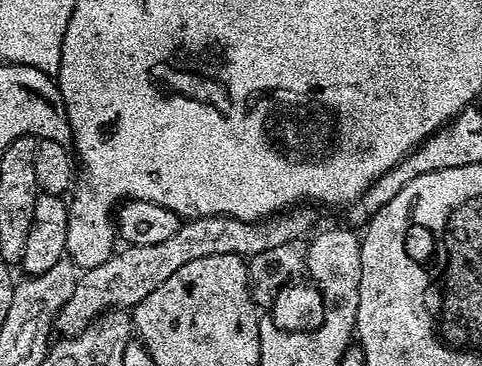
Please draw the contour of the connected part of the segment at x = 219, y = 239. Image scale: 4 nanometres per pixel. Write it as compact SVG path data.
M291 211L281 219L269 220L236 220L232 216L200 216L187 219L165 242L155 242L152 246L136 246L135 244L115 251L100 266L85 269L79 275L78 284L72 290L72 298L64 302L56 317L56 328L63 337L80 334L93 324L103 312L114 310L130 310L140 303L160 282L165 282L185 266L187 262L196 262L196 258L208 258L212 254L236 254L249 258L256 254L264 254L264 250L273 250L276 246L284 246L284 242L303 239L310 228L310 220Z

